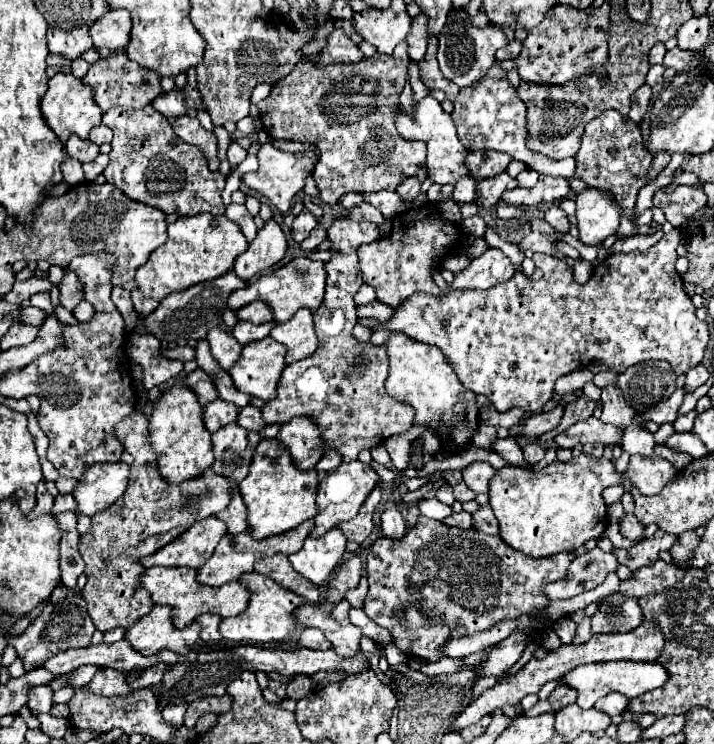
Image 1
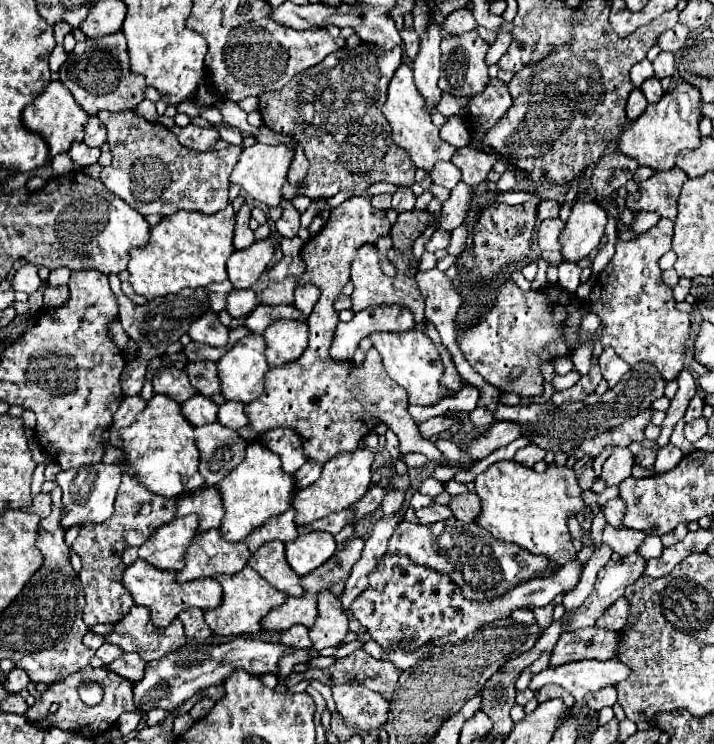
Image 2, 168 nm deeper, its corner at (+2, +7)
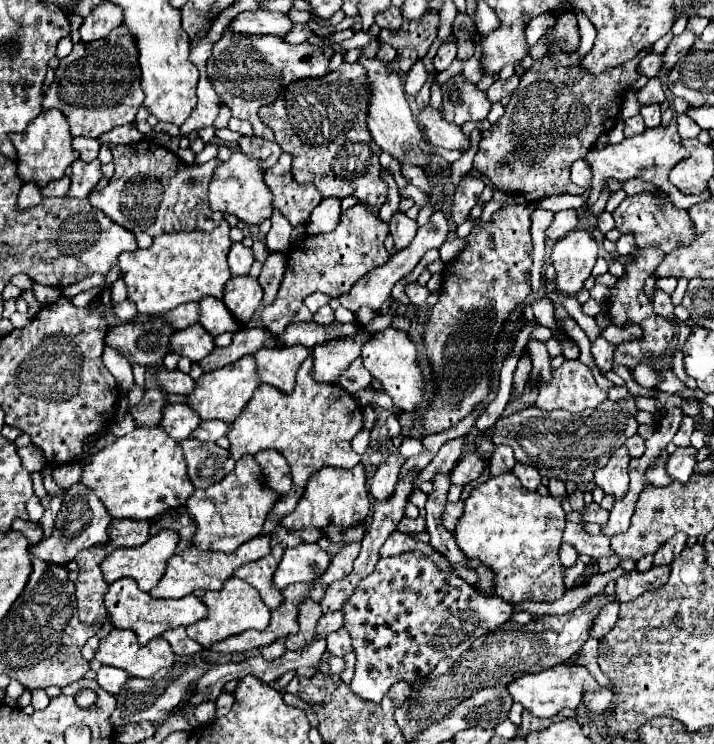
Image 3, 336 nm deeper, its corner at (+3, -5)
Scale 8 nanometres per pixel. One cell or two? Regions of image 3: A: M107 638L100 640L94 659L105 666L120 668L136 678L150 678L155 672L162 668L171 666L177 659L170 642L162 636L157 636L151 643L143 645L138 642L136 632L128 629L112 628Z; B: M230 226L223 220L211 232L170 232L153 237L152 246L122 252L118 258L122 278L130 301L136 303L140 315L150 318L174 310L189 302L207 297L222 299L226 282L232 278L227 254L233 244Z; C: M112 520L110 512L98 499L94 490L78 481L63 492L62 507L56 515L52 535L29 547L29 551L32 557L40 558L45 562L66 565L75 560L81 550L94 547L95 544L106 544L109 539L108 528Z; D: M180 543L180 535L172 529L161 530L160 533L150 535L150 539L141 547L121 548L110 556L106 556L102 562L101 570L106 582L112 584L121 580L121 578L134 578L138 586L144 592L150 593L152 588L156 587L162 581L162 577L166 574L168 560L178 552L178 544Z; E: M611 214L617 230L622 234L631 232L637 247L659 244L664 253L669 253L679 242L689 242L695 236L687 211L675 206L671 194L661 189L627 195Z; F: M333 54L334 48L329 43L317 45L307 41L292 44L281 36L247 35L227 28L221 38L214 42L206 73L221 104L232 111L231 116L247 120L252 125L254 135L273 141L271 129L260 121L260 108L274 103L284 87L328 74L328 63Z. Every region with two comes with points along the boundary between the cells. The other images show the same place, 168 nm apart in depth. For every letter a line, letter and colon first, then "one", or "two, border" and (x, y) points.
A: one
B: one
C: one
D: one
E: one
F: one

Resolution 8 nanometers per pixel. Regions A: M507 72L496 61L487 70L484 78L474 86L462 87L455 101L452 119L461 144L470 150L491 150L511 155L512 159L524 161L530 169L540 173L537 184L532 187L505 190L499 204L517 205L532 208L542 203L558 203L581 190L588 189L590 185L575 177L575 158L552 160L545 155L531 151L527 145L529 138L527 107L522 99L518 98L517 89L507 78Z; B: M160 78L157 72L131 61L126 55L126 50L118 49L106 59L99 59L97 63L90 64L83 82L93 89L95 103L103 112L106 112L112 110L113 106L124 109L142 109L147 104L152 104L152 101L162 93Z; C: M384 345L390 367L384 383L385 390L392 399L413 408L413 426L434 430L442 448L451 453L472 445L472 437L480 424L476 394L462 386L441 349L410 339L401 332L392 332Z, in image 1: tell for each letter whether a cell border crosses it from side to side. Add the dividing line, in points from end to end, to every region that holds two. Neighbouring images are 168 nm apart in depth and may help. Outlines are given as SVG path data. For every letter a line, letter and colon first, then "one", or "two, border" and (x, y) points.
A: two, border (540, 174), (547, 173), (563, 176), (569, 183), (573, 194)
B: one
C: one

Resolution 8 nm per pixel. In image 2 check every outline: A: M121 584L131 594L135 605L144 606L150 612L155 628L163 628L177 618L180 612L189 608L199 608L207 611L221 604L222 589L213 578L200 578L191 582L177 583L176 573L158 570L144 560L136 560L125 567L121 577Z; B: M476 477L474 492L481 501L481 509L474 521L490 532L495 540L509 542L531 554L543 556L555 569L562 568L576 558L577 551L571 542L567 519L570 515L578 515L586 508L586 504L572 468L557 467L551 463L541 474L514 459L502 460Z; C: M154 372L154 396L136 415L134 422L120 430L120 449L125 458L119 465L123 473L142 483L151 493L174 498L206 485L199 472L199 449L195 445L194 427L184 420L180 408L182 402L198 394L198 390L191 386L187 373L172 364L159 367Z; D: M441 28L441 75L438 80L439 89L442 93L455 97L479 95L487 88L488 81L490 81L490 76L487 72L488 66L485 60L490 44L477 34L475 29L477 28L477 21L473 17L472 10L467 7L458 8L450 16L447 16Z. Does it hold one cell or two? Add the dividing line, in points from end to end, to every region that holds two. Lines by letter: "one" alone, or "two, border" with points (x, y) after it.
A: one
B: one
C: two, border (154, 395), (156, 393), (167, 394), (179, 405)
D: two, border (475, 31), (466, 31), (460, 35), (450, 34), (442, 37)

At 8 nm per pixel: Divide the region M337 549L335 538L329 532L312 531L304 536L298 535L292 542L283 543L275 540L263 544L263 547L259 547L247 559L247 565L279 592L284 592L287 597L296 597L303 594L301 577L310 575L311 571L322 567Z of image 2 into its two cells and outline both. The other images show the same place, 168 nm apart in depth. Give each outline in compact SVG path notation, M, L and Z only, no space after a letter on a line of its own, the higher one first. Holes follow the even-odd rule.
M312 531L285 543L287 564L300 577L322 567L338 549L333 535L325 531Z
M275 540L263 544L247 559L247 565L258 572L273 588L284 592L287 597L303 594L301 577L287 564L285 543Z

